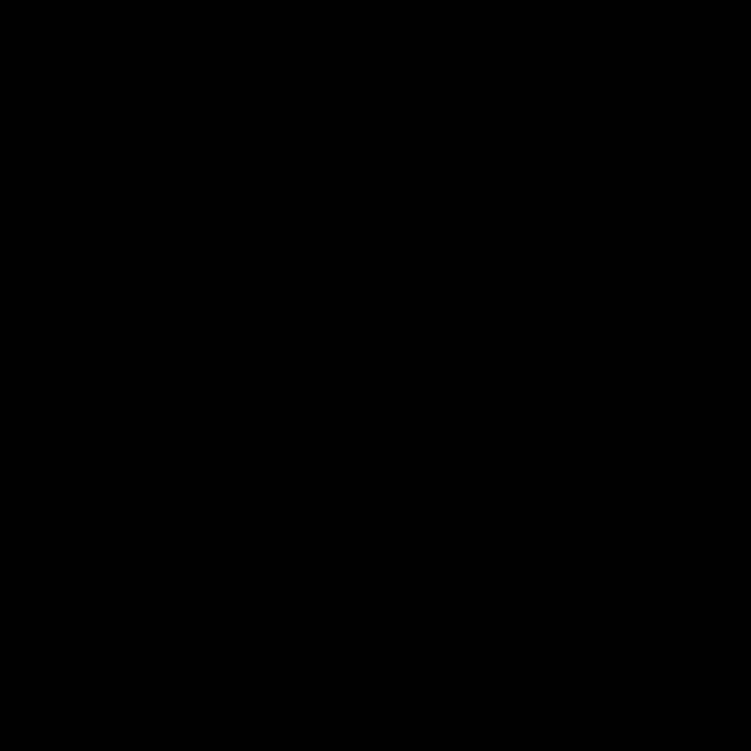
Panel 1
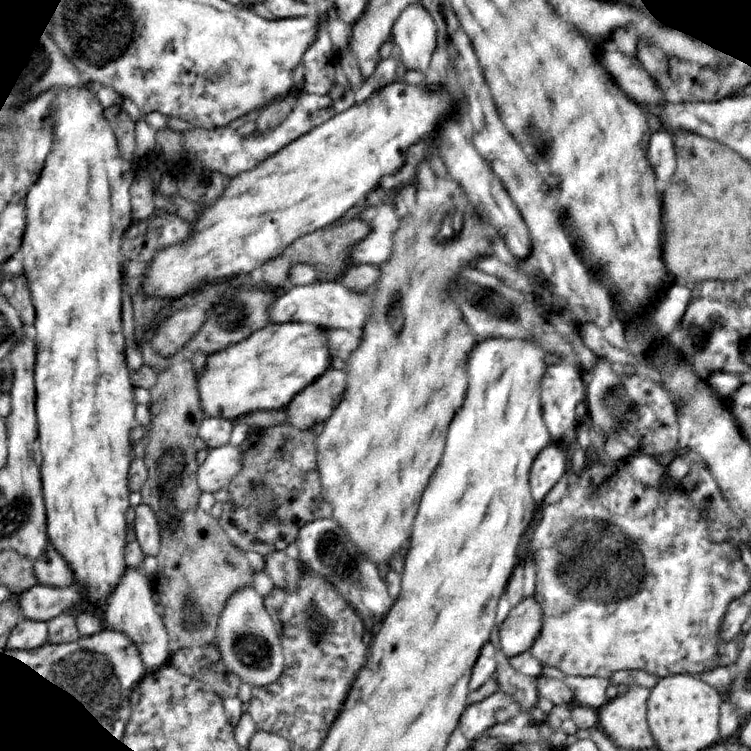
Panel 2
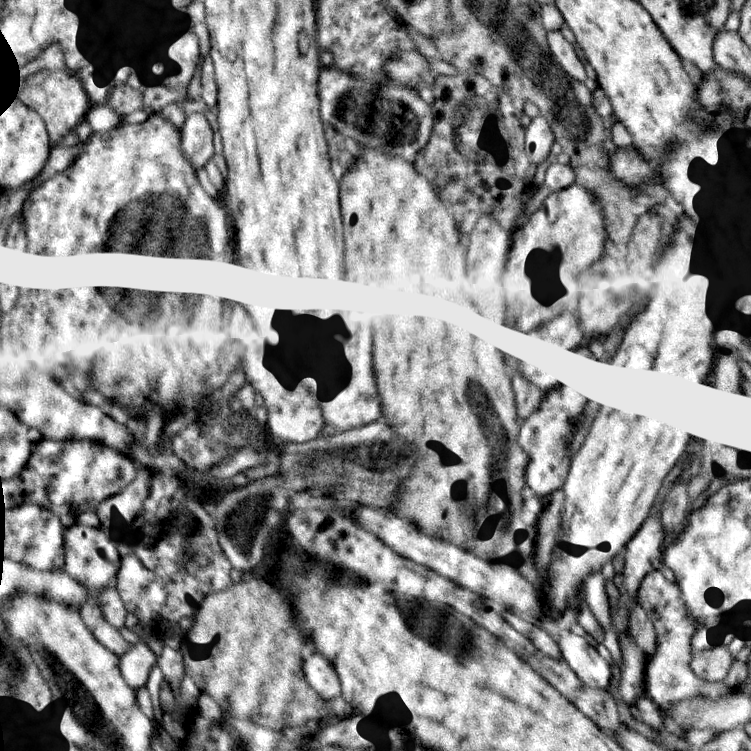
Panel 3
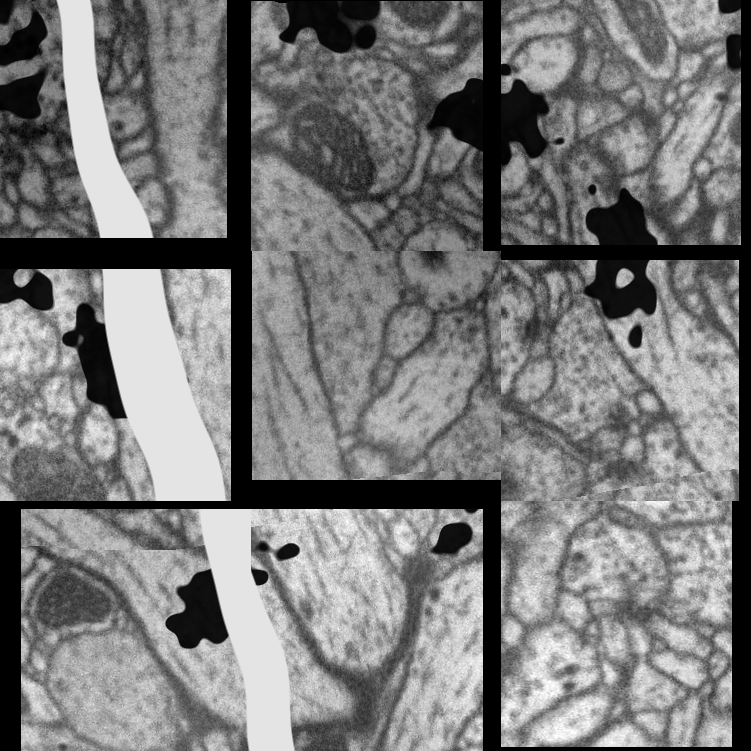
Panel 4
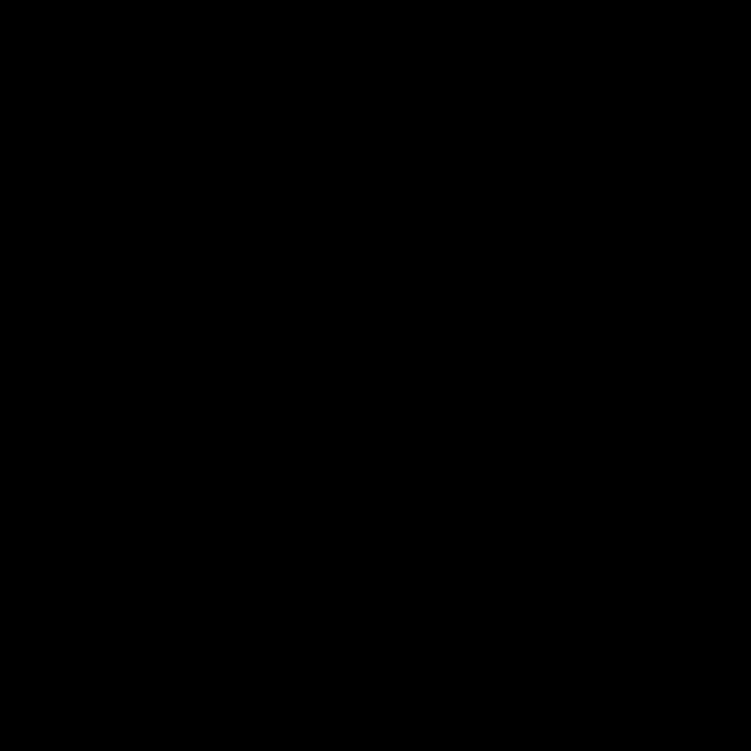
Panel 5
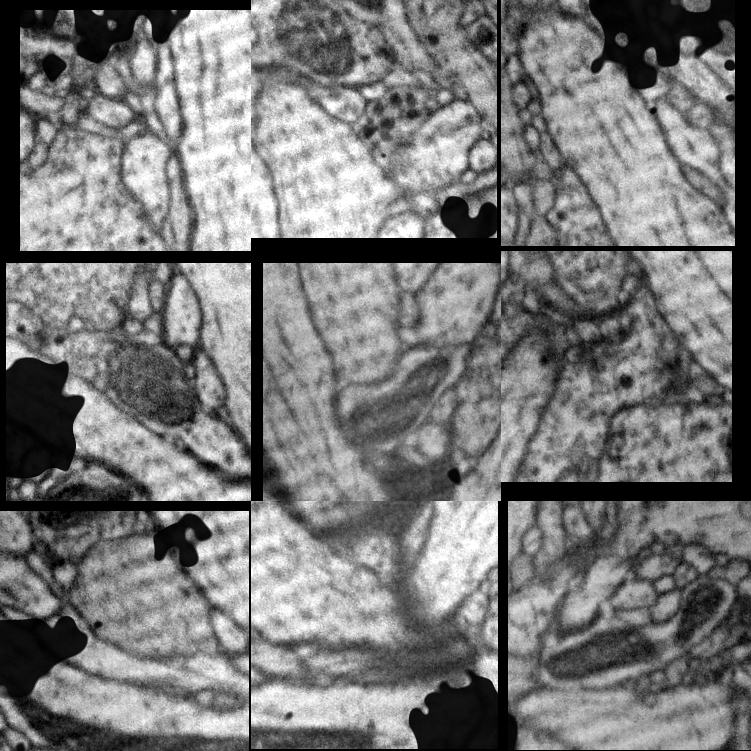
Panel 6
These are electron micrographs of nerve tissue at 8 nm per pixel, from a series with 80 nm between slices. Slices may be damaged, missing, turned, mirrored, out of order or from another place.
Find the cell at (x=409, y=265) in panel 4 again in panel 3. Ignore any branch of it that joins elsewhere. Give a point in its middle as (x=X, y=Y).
(x=539, y=134)

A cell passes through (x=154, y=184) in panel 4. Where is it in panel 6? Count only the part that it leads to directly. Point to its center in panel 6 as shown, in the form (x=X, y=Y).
(x=168, y=107)

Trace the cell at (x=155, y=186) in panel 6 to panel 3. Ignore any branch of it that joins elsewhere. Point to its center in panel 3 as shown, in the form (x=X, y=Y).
(x=199, y=138)

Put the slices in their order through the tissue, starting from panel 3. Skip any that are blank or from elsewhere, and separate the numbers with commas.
3, 2, 6, 4

